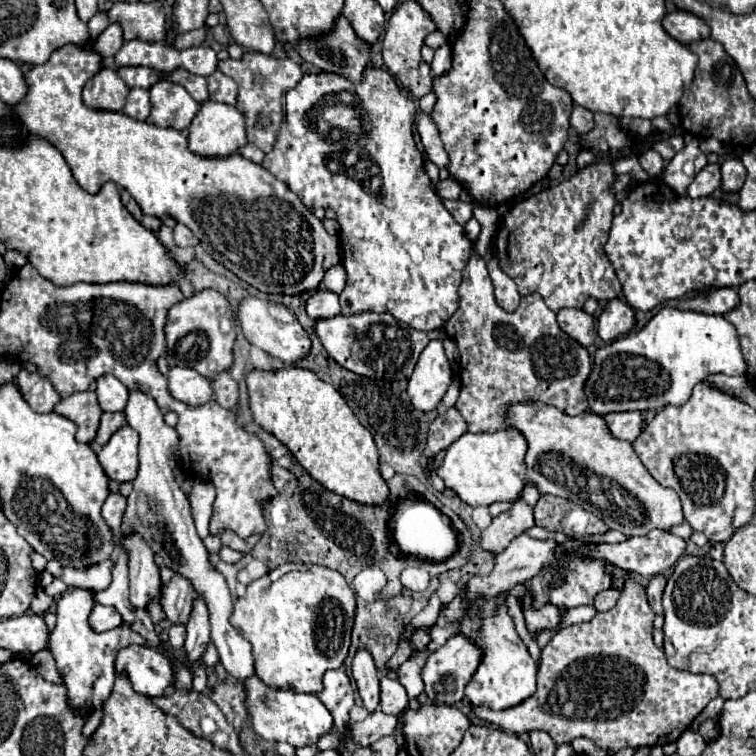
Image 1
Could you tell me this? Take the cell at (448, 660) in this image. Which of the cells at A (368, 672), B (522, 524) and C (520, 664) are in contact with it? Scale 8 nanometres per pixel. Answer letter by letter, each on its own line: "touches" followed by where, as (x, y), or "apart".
A: apart
B: apart
C: touches (478, 662)

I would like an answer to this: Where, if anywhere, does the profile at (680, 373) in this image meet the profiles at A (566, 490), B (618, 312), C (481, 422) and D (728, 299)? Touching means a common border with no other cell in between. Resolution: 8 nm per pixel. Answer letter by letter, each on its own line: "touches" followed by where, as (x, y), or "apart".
A: touches (595, 413)
B: touches (616, 339)
C: touches (585, 382)
D: touches (699, 312)

